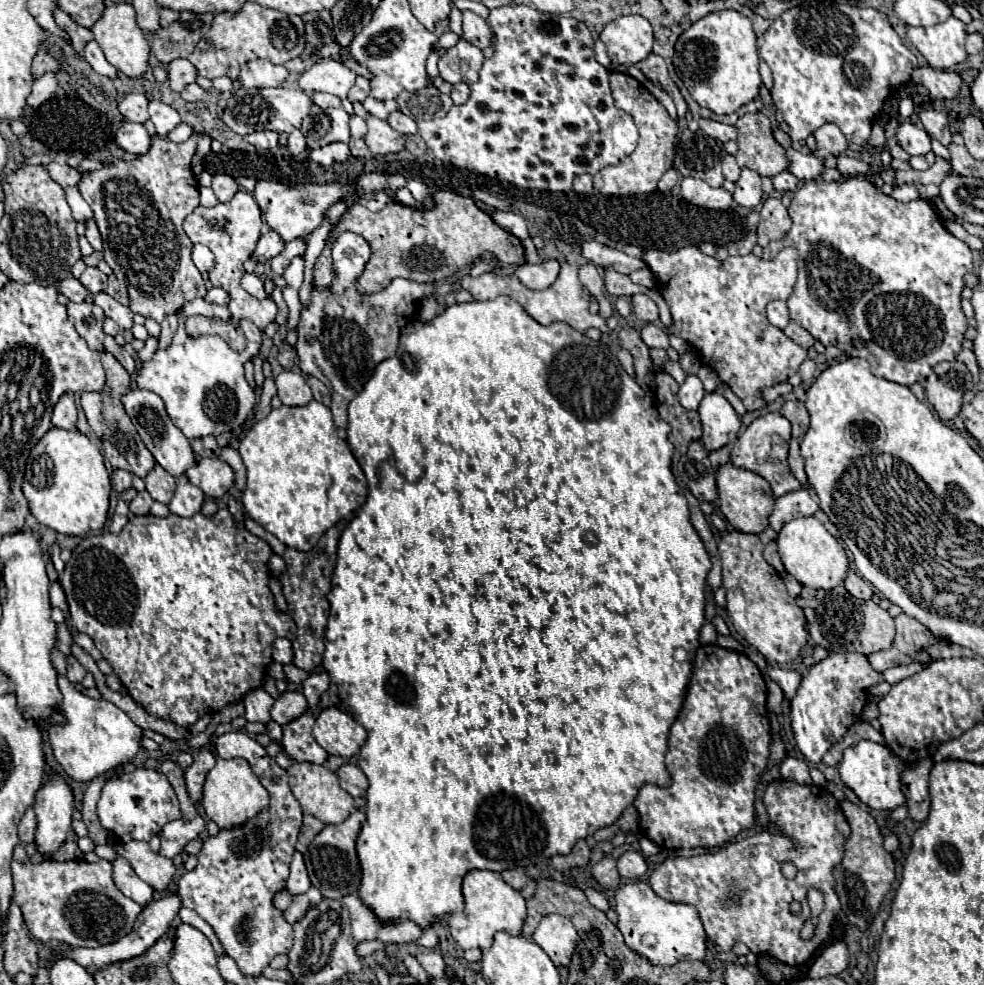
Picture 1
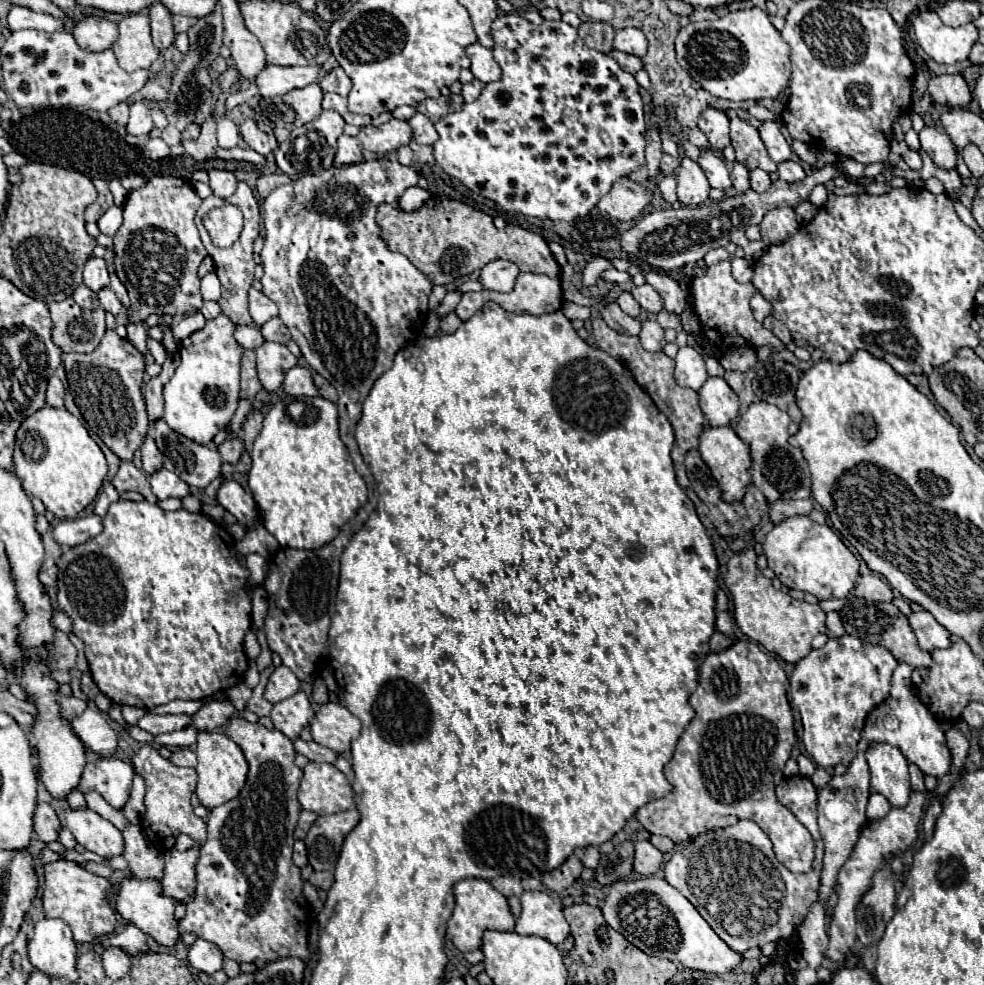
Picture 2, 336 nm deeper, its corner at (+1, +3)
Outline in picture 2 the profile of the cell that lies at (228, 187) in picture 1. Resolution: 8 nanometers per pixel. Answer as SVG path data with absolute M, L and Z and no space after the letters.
M209 170L209 186L215 196L229 198L237 188L237 178L227 170Z

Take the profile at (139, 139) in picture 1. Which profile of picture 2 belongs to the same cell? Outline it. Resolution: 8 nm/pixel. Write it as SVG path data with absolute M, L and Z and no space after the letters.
M149 138L145 142L145 154L151 160L161 160L161 158L167 158L169 156L169 146L161 138Z

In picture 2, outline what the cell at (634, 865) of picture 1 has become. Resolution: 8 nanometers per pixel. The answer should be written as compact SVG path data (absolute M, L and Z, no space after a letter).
M649 840L635 842L635 862L633 862L633 868L635 868L637 874L653 876L655 872L659 872L661 862L663 862L663 854Z

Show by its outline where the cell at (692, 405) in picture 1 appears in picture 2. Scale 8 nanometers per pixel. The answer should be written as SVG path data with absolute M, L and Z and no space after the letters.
M693 346L679 348L675 358L675 380L679 386L691 388L691 390L699 390L707 380L705 360L701 352L695 350Z

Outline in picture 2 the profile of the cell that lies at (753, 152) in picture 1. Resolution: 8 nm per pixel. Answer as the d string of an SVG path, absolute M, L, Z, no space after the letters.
M741 118L731 120L731 144L737 152L737 162L743 162L749 170L761 168L765 172L775 172L777 164L771 162L767 148L759 136L759 130Z

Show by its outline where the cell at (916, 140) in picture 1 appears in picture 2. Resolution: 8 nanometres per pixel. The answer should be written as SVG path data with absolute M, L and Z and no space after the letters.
M937 126L933 128L923 128L919 132L919 140L921 140L921 150L927 152L927 156L939 166L939 168L945 168L945 170L951 170L955 168L955 146L953 142L949 140L949 136L939 130Z

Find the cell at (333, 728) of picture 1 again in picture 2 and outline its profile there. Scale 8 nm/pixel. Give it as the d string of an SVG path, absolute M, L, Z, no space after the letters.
M327 702L319 706L315 720L311 724L313 740L321 746L331 748L337 754L343 754L351 748L351 742L361 732L361 720L353 716L345 706Z

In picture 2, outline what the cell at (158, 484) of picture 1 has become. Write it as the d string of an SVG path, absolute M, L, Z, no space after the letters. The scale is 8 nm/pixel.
M151 436L145 438L143 446L141 446L141 454L143 454L143 470L147 476L159 472L163 466L161 466L161 454L155 446L155 440Z

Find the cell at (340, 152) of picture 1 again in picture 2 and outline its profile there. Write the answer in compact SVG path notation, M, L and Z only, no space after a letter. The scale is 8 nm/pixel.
M339 136L339 146L337 146L337 154L335 154L335 164L341 166L341 164L355 164L355 162L361 162L361 146L359 146L359 140L353 138L353 136Z

